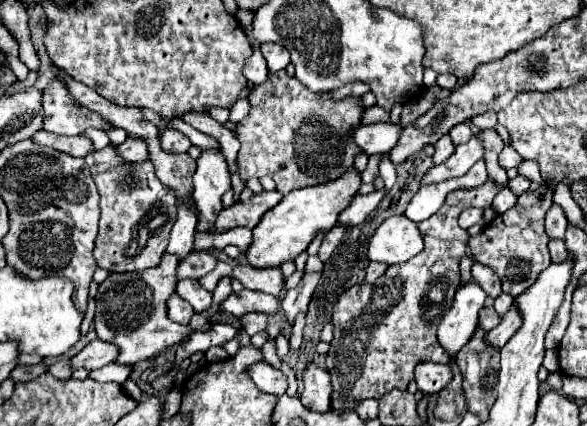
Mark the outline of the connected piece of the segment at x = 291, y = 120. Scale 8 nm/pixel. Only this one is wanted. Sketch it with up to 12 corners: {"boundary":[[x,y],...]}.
{"boundary":[[284,70],[236,128],[242,180],[336,180],[362,152],[360,98],[332,102]]}

